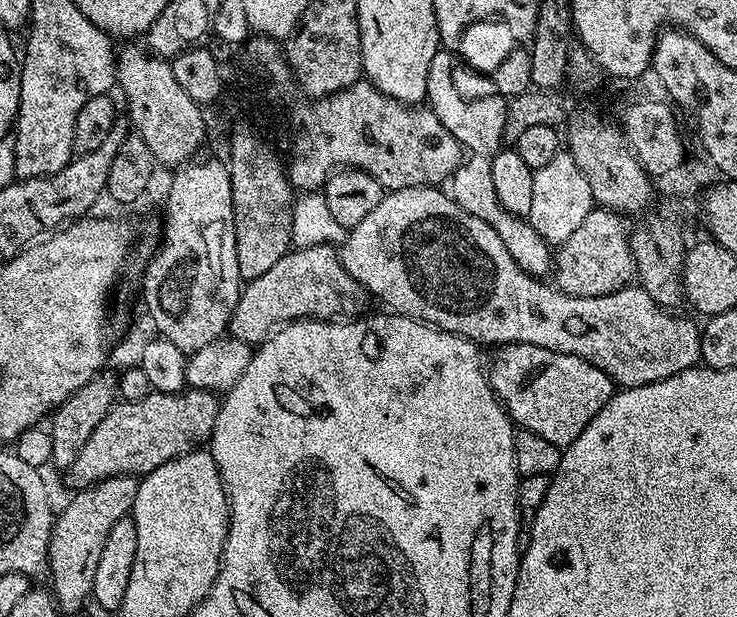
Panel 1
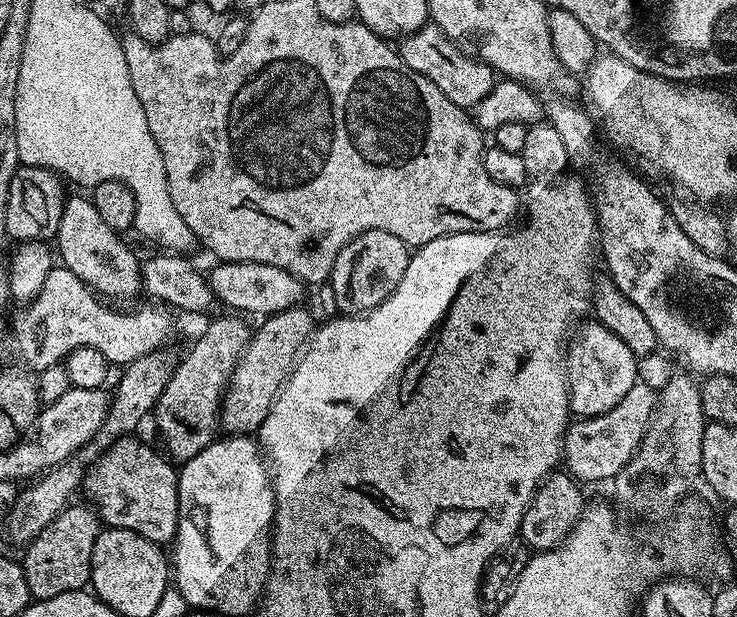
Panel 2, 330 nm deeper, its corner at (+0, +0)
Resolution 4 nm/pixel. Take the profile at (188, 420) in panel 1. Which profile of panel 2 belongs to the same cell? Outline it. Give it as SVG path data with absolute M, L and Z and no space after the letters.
M297 306L273 316L265 316L259 321L260 329L257 327L253 331L248 347L236 363L220 405L219 427L225 433L234 436L259 433L262 422L266 422L266 414L270 414L270 406L275 402L276 395L287 382L302 349L312 338L314 323L306 309Z

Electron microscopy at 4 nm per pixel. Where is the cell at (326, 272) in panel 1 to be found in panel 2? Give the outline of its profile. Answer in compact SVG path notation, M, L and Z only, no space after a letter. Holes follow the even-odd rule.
M167 351L151 352L134 362L130 362L123 369L120 381L116 384L116 393L113 391L110 396L108 413L98 430L95 442L85 444L78 453L78 458L67 460L59 468L50 468L43 473L35 482L29 483L28 488L17 495L12 509L8 512L6 527L8 536L19 546L27 545L38 533L48 525L65 508L69 507L71 498L75 492L81 491L84 483L84 473L86 466L91 465L97 456L101 455L101 446L107 446L119 440L121 436L135 433L136 427L140 424L140 419L144 415L151 413L155 409L158 398L162 390L166 390L166 382L172 377L174 360L167 356ZM100 443L98 446L97 444ZM81 460L81 461L80 461ZM84 463L84 464L83 464ZM37 483L37 484L36 484ZM69 499L69 500L68 500Z

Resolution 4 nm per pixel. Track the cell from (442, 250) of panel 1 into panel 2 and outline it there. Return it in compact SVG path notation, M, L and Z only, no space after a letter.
M220 262L215 266L217 268L212 273L207 273L206 279L217 301L228 307L225 309L235 310L240 314L253 312L256 318L263 318L305 303L304 281L294 278L294 274L286 270L278 270L278 266L266 266L258 262Z

